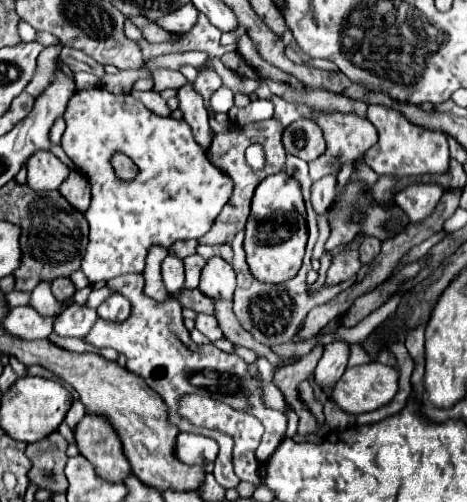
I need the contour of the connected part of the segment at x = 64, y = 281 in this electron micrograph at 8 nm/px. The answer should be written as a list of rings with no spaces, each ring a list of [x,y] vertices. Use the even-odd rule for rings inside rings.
[[[59,277],[57,281],[51,281],[51,291],[59,301],[63,301],[75,293],[75,285],[71,283],[69,277]]]

